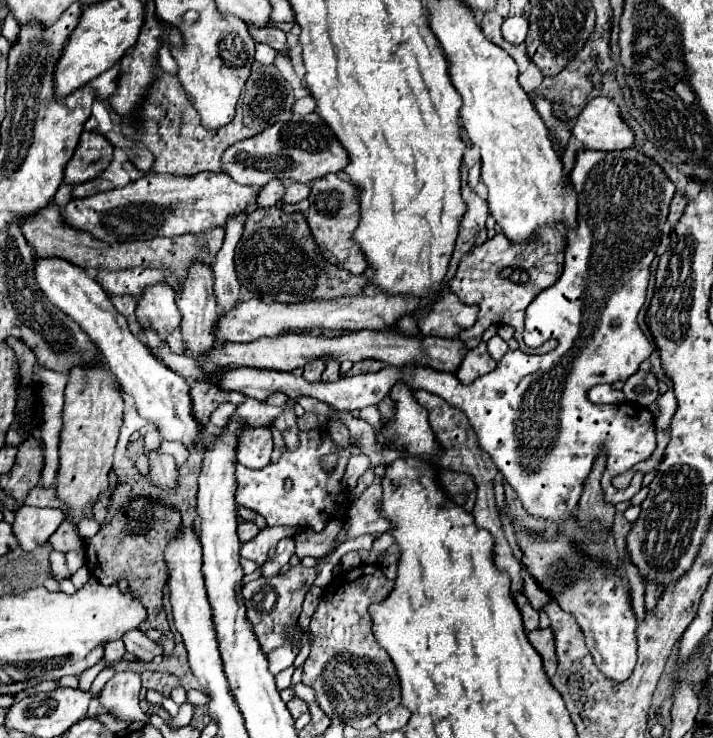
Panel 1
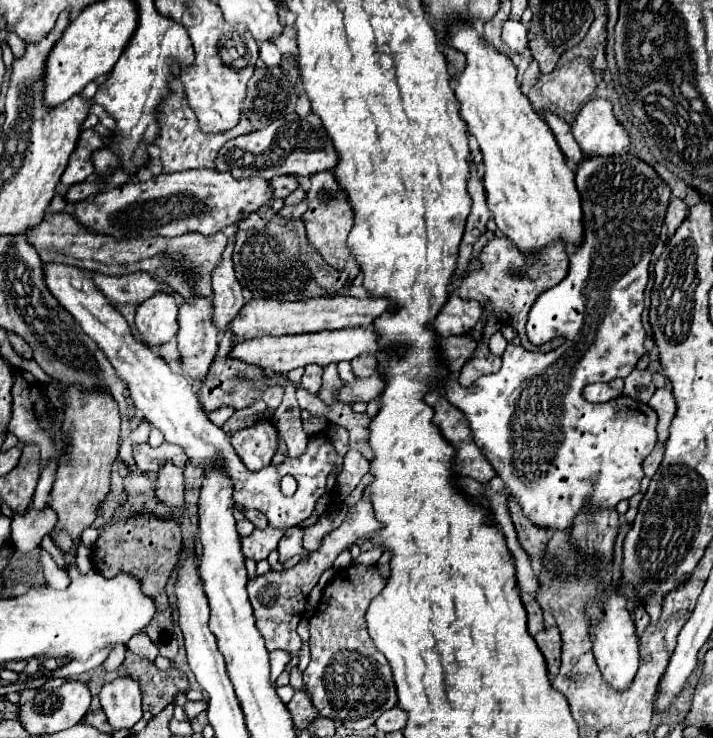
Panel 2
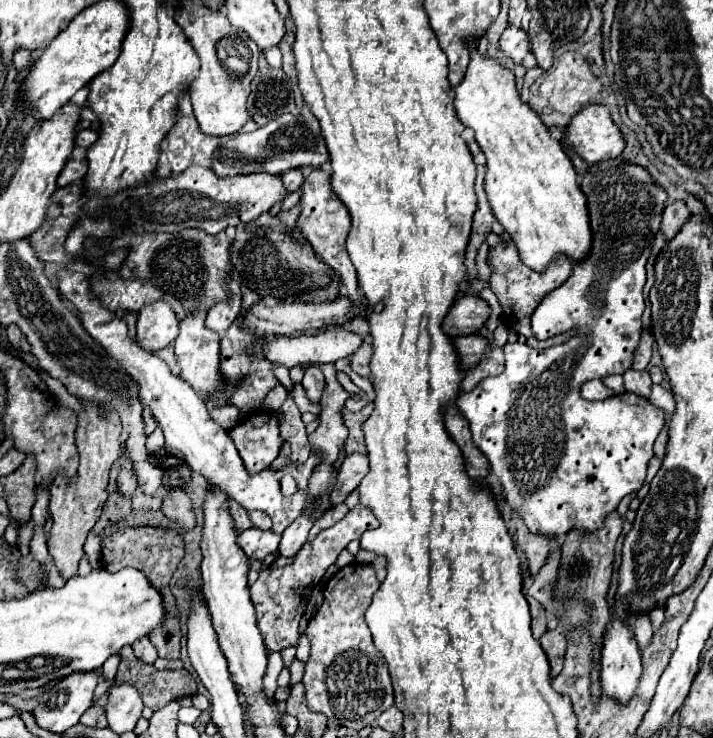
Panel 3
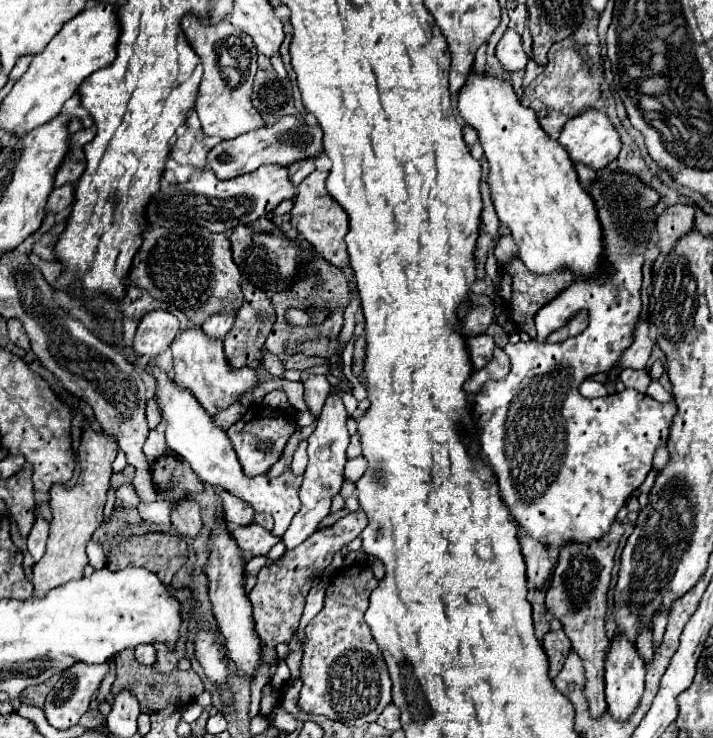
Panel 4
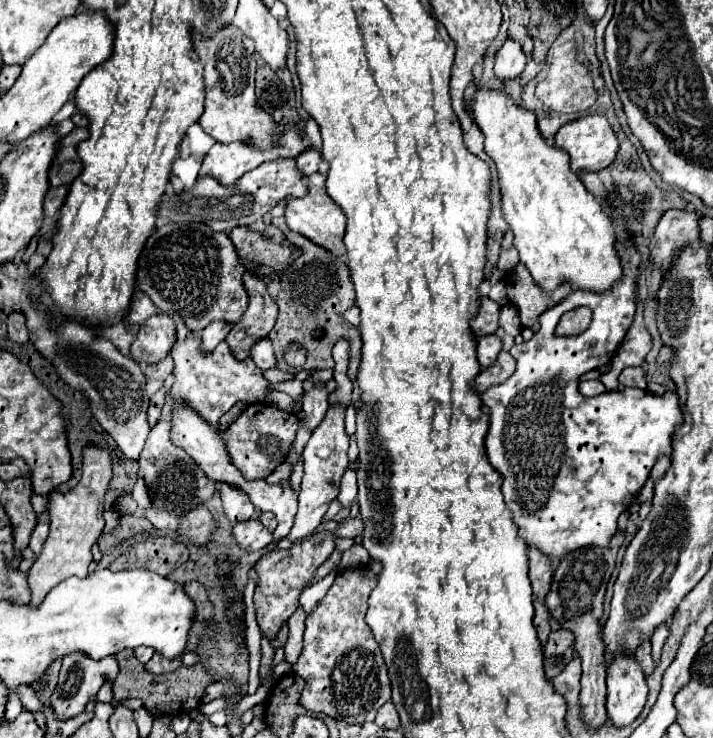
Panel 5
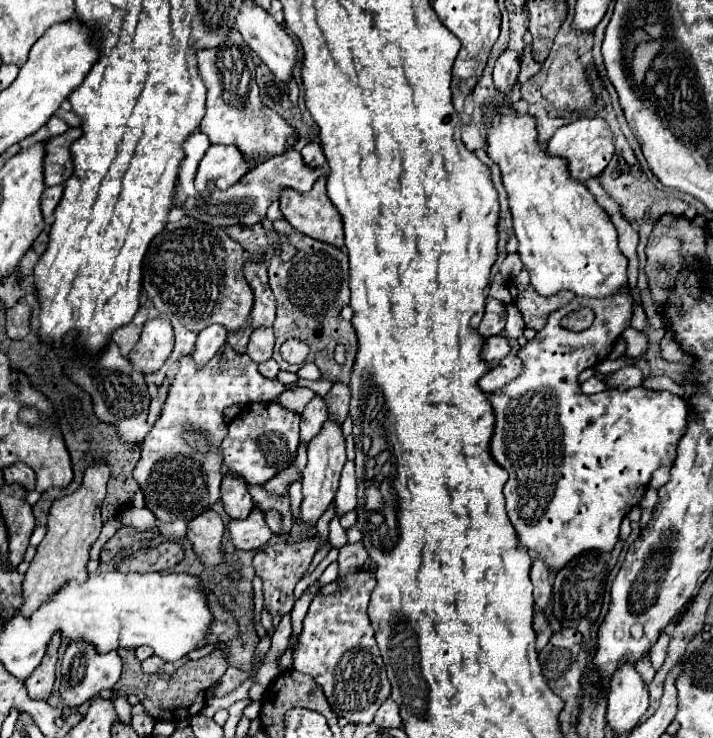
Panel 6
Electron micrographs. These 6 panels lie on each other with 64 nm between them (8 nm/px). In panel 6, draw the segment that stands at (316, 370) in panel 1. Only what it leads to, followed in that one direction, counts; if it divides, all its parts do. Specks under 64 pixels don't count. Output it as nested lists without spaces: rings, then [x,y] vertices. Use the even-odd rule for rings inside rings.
[[[314,396],[304,412],[302,412],[302,422],[300,422],[300,438],[304,440],[304,444],[308,444],[318,432],[320,426],[328,420],[328,406],[322,400],[322,396]]]

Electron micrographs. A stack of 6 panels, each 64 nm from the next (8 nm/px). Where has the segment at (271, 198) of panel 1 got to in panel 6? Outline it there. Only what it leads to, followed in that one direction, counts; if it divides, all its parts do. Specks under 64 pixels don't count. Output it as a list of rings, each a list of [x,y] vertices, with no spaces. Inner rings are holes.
[[[308,142],[302,148],[302,160],[306,166],[310,168],[320,168],[322,164],[326,164],[326,158],[322,154],[322,146],[318,142]]]

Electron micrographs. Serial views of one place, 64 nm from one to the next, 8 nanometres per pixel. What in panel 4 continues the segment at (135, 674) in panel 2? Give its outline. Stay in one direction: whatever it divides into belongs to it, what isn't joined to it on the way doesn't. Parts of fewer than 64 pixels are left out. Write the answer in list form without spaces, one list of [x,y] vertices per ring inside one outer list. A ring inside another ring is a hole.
[[[122,650],[116,658],[116,680],[112,684],[112,692],[118,692],[122,688],[130,688],[142,706],[150,708],[152,712],[162,710],[168,704],[176,704],[176,706],[186,706],[190,702],[194,702],[202,692],[204,692],[204,684],[200,680],[200,676],[194,670],[174,670],[174,672],[156,672],[152,666],[144,666],[140,662],[136,662],[134,658],[134,650]]]

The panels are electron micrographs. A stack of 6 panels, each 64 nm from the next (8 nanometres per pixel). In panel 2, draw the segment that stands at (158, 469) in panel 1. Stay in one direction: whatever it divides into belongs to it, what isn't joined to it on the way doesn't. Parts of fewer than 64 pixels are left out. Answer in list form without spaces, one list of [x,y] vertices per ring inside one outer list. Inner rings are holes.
[[[164,462],[156,472],[156,496],[168,506],[184,506],[184,476],[182,468]]]

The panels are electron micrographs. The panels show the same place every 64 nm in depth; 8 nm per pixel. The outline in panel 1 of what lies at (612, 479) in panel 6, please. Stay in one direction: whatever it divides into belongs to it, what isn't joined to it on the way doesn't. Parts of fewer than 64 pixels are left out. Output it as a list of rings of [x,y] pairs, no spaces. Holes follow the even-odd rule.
[[[580,148],[576,152],[576,164],[570,172],[572,188],[578,196],[578,220],[576,226],[568,226],[566,232],[566,260],[562,276],[554,286],[542,290],[530,303],[525,311],[523,340],[530,348],[538,348],[549,339],[558,340],[556,354],[552,356],[528,356],[520,351],[508,350],[498,366],[472,384],[464,386],[452,372],[438,372],[426,366],[386,366],[376,374],[360,374],[352,378],[340,378],[336,382],[306,382],[304,378],[296,378],[290,372],[276,370],[258,370],[258,368],[226,368],[216,372],[216,384],[220,390],[236,390],[244,396],[250,396],[258,402],[266,402],[270,394],[284,392],[288,398],[298,400],[300,396],[316,398],[328,404],[336,412],[352,412],[370,404],[378,404],[384,400],[394,384],[404,382],[412,390],[428,390],[440,398],[444,398],[450,406],[462,410],[472,428],[478,434],[482,450],[486,450],[504,480],[516,490],[520,502],[532,516],[550,518],[554,522],[562,522],[576,508],[578,498],[582,494],[582,486],[586,476],[592,470],[596,454],[606,450],[608,466],[602,476],[602,490],[610,504],[618,504],[620,500],[630,500],[640,488],[644,472],[636,472],[630,486],[626,490],[616,490],[612,486],[612,478],[644,462],[652,456],[656,448],[654,434],[654,416],[642,406],[622,402],[622,404],[592,404],[586,394],[596,384],[610,384],[616,380],[630,378],[632,372],[638,370],[642,360],[652,354],[652,344],[640,330],[636,316],[646,300],[646,288],[650,280],[650,264],[656,258],[656,250],[662,238],[662,224],[668,218],[668,206],[674,196],[674,184],[668,180],[660,164],[652,158],[640,154],[636,148],[626,148],[618,152],[600,152]]]

